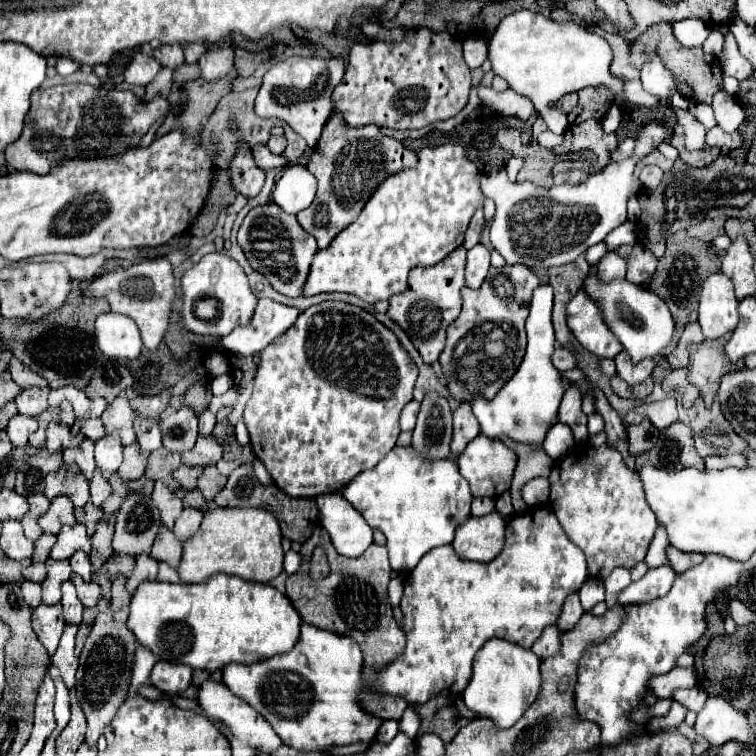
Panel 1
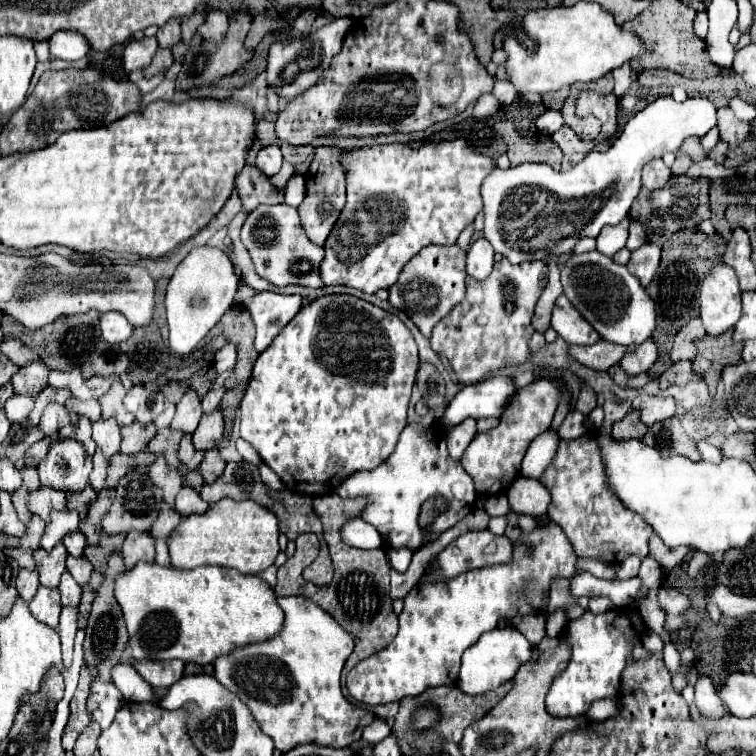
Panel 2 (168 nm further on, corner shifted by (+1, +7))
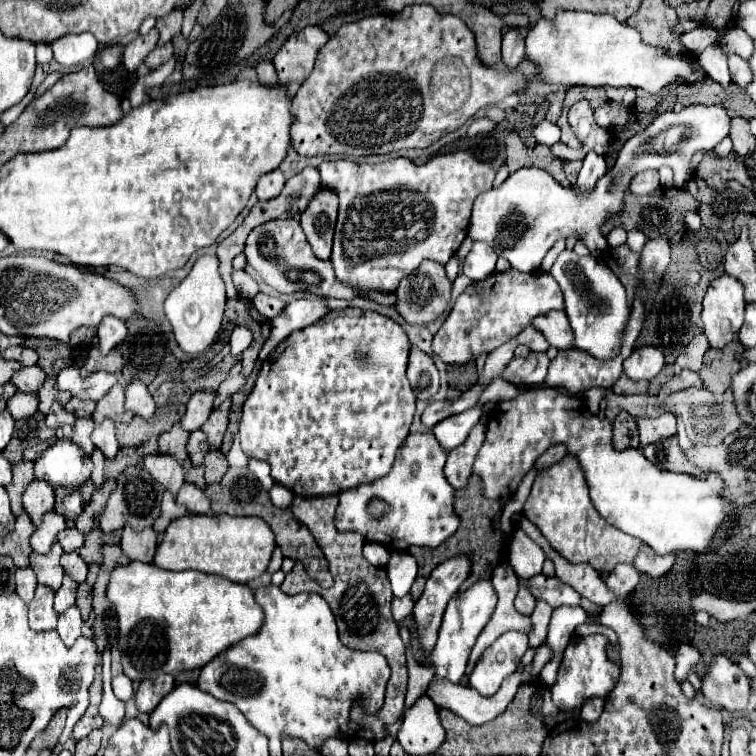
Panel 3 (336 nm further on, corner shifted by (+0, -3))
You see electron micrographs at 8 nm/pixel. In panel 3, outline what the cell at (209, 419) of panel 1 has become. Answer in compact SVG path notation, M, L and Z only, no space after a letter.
M235 375L235 377L225 379L225 381L219 385L219 389L217 389L217 395L215 395L215 407L221 405L225 399L233 397L243 385L245 385L245 377L241 377L241 375Z

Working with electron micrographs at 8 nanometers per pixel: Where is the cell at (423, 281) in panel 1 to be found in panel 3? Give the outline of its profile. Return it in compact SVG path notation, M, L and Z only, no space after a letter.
M425 261L417 267L417 271L413 271L413 275L407 275L401 281L399 289L395 291L395 295L397 295L395 309L407 323L427 327L429 323L437 321L445 313L445 309L451 301L451 287L453 287L453 283L447 279L443 265L435 263L435 261Z

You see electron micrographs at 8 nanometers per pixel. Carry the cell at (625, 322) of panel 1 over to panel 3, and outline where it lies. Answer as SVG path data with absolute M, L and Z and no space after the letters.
M563 251L557 257L555 265L551 267L551 275L563 291L565 313L575 333L575 347L605 361L619 355L631 317L631 305L617 275L599 257L577 257L573 251Z

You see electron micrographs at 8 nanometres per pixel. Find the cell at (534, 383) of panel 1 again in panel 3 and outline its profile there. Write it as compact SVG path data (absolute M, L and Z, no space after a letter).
M477 405L477 407L471 407L471 409L463 411L463 413L451 415L451 417L447 417L447 419L443 419L443 421L439 421L439 423L435 425L433 435L435 435L435 439L439 441L439 445L441 445L445 451L451 451L451 449L455 449L457 445L461 445L461 443L467 439L469 431L471 431L483 417L487 417L487 413L489 413L489 411L485 409L485 405Z

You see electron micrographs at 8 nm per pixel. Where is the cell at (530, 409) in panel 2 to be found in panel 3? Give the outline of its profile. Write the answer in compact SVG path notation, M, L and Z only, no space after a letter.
M553 387L525 389L515 399L497 403L495 409L491 411L489 423L487 423L487 435L473 465L473 473L479 475L481 479L483 497L503 499L503 501L511 499L521 479L535 465L539 455L543 455L555 443L565 443L569 453L573 453L579 459L581 469L587 477L587 485L591 487L589 489L591 501L595 509L601 513L601 517L613 527L641 539L659 555L669 555L677 551L705 553L713 545L715 537L725 525L727 525L727 531L737 527L735 507L725 497L725 483L721 475L709 473L709 477L697 479L687 473L675 473L675 471L653 467L653 463L639 449L615 451L611 441L611 423L607 419L599 419L597 415L589 413L585 399L571 393L563 393Z

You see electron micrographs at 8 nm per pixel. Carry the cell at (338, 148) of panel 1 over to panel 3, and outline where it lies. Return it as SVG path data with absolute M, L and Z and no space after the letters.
M321 187L317 195L309 201L305 213L301 215L301 227L307 235L307 241L313 247L313 253L319 259L329 259L333 229L339 211L339 197L333 189Z

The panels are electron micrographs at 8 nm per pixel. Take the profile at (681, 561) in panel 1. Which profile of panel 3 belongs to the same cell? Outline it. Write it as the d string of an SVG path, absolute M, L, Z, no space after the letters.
M643 545L641 551L637 553L637 559L635 559L635 567L641 571L641 573L647 573L651 577L661 577L665 575L675 563L675 557L673 555L657 555L649 545Z

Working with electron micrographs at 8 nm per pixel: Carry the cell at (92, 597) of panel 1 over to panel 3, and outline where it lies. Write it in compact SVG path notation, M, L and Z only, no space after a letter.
M63 553L61 565L69 577L73 577L77 583L83 583L87 579L87 563L81 559L79 553Z

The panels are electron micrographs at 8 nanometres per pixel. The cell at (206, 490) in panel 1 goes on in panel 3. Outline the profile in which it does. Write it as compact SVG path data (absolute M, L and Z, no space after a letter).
M209 451L205 455L205 461L203 461L203 467L205 467L205 481L207 485L213 485L213 483L219 483L223 479L223 475L227 473L227 459L221 451Z

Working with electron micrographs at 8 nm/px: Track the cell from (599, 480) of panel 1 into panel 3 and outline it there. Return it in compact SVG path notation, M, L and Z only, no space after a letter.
M565 455L561 461L539 471L533 489L525 501L523 515L535 523L549 539L551 547L571 563L589 563L599 573L609 573L619 563L633 565L641 539L631 537L617 527L611 527L589 499L589 485L581 471L581 465L573 455Z

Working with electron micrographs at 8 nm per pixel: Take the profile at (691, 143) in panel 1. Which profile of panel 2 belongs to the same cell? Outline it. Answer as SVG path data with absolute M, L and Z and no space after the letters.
M714 127L706 135L704 135L704 137L700 139L700 144L702 145L705 153L709 153L719 140L719 130L717 127Z

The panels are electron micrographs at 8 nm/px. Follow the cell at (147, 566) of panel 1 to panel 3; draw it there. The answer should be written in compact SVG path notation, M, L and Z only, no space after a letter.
M131 527L123 529L121 549L129 561L153 563L155 543L157 543L157 533L151 527L147 527L145 531L133 531Z

